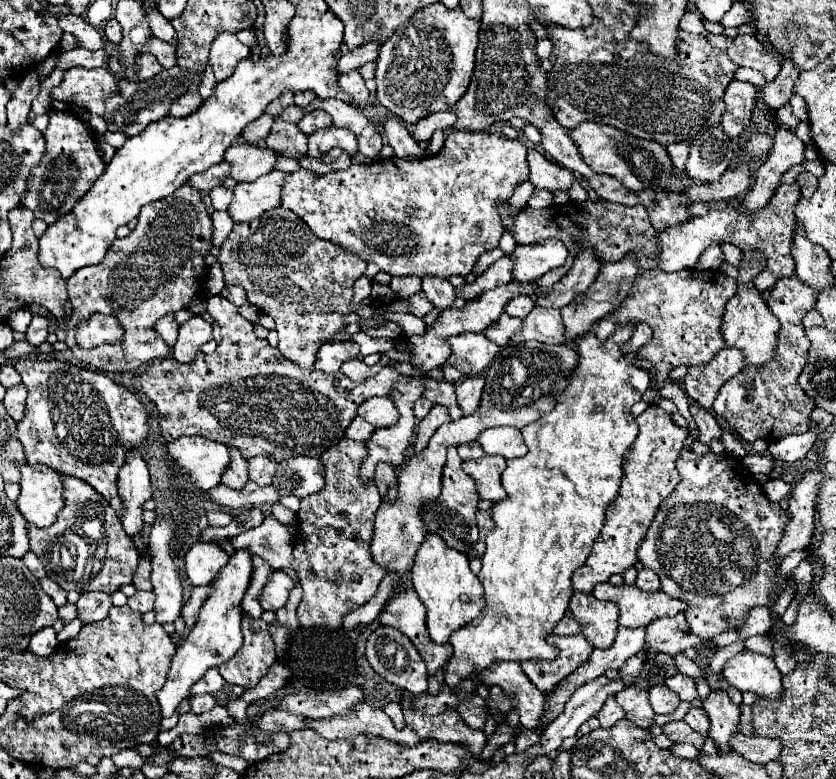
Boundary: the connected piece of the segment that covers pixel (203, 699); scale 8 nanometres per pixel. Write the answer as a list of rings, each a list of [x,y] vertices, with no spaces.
[[[194,695],[192,699],[190,699],[190,705],[192,705],[192,713],[206,713],[206,711],[210,711],[210,709],[214,709],[216,707],[216,701],[214,701],[214,697],[212,695]]]

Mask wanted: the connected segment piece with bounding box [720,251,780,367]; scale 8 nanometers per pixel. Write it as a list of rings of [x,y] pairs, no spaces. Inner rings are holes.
[[[746,251],[744,259],[740,263],[740,275],[738,275],[738,293],[736,297],[732,297],[726,303],[726,313],[722,317],[722,325],[720,325],[720,333],[724,339],[726,347],[734,347],[738,351],[744,353],[744,367],[758,367],[768,363],[774,353],[776,353],[776,343],[778,343],[778,321],[772,315],[772,311],[768,309],[768,305],[762,301],[760,291],[754,287],[754,277],[764,271],[766,267],[766,259],[764,253],[758,251]]]

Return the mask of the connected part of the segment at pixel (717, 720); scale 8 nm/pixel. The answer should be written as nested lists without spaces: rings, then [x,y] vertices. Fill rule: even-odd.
[[[712,691],[706,699],[702,699],[702,709],[710,717],[710,737],[716,741],[718,751],[732,751],[730,737],[738,731],[738,705],[732,703],[726,691]]]

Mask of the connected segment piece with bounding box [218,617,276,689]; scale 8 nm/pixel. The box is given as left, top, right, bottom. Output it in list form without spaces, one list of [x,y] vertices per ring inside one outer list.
[[[242,619],[244,643],[242,649],[228,661],[228,665],[218,667],[230,685],[242,685],[246,689],[254,687],[276,661],[274,641],[270,637],[268,625],[260,619]]]

